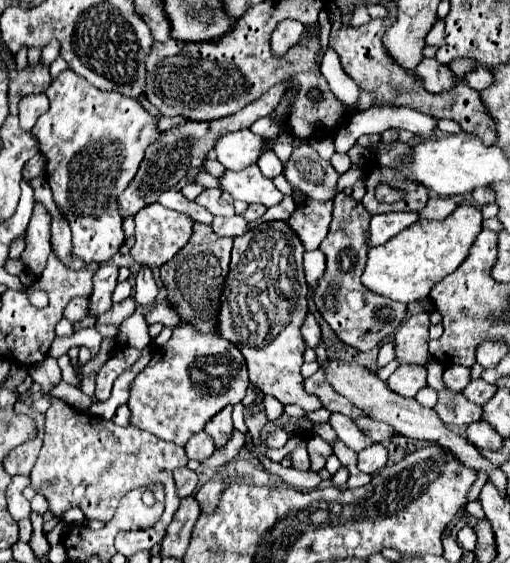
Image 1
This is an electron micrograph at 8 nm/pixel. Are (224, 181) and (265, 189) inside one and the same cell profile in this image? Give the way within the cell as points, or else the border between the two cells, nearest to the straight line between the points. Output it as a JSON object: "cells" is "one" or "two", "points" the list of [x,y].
{"cells":"one","points":[[242,182]]}

